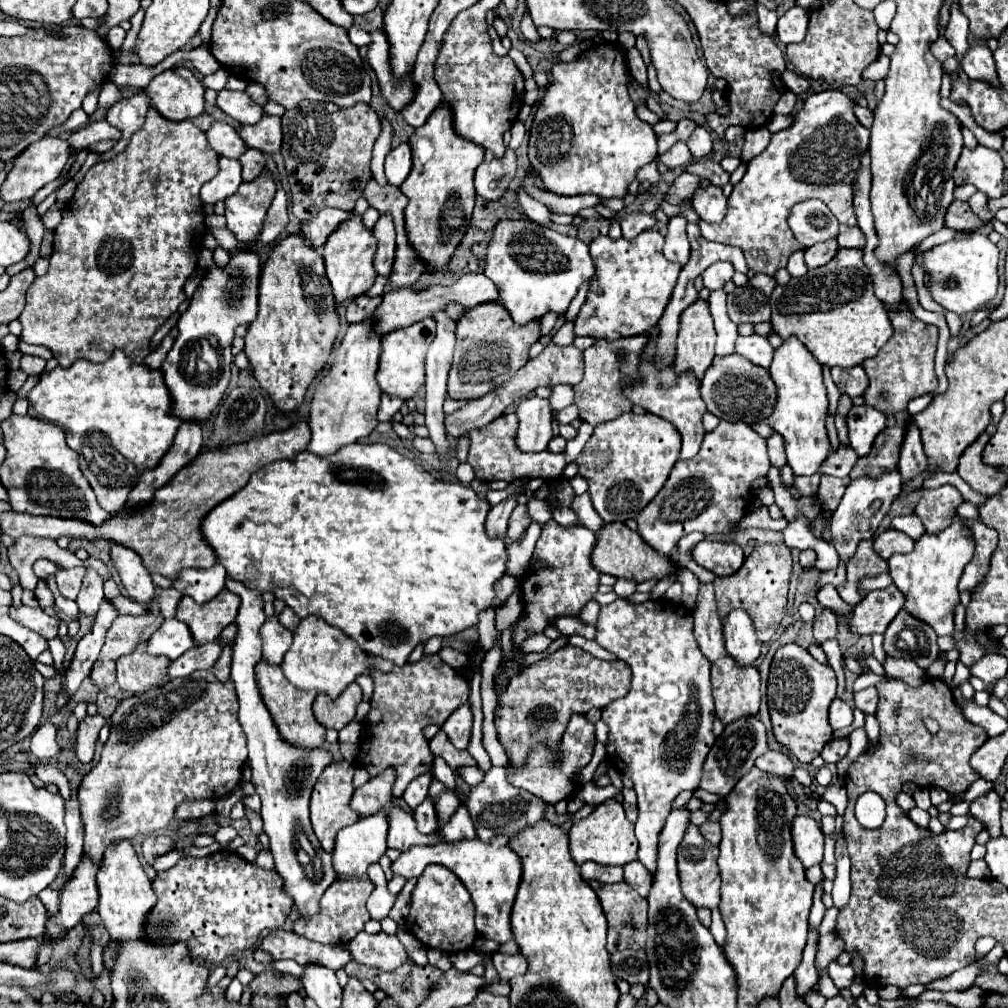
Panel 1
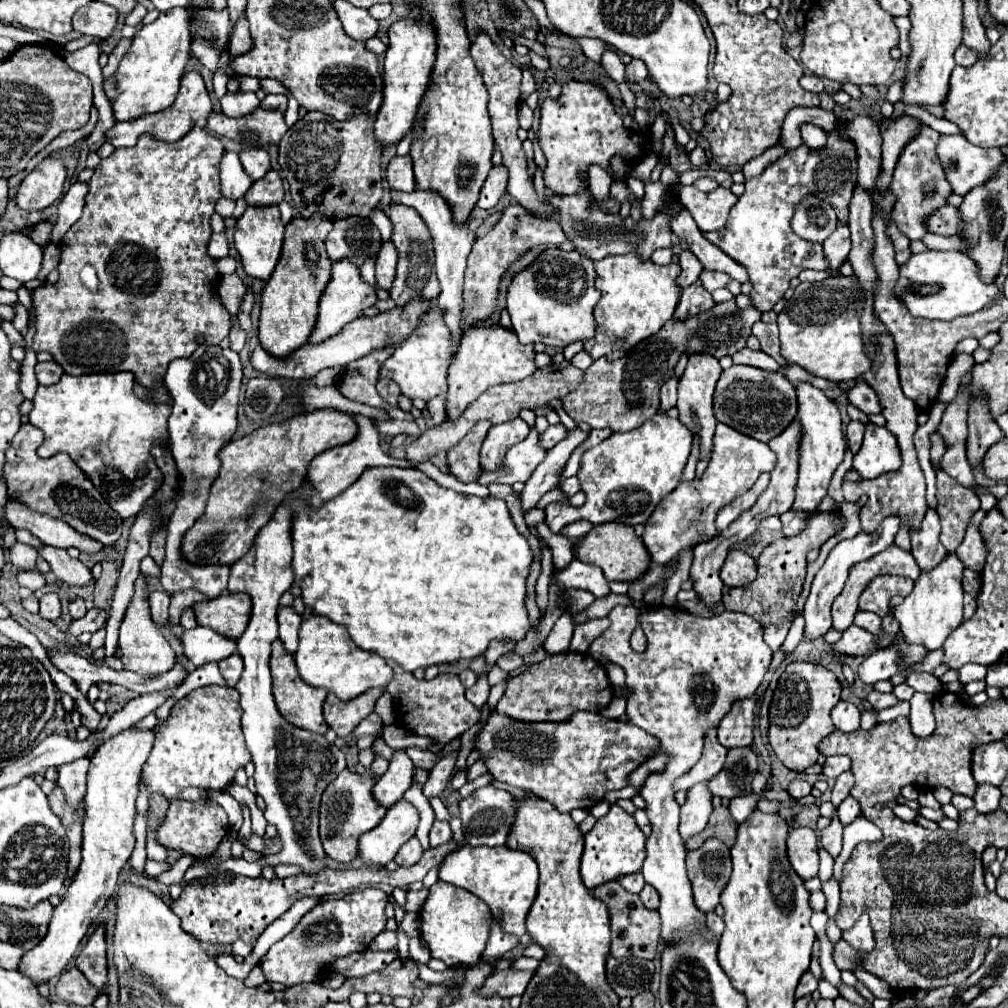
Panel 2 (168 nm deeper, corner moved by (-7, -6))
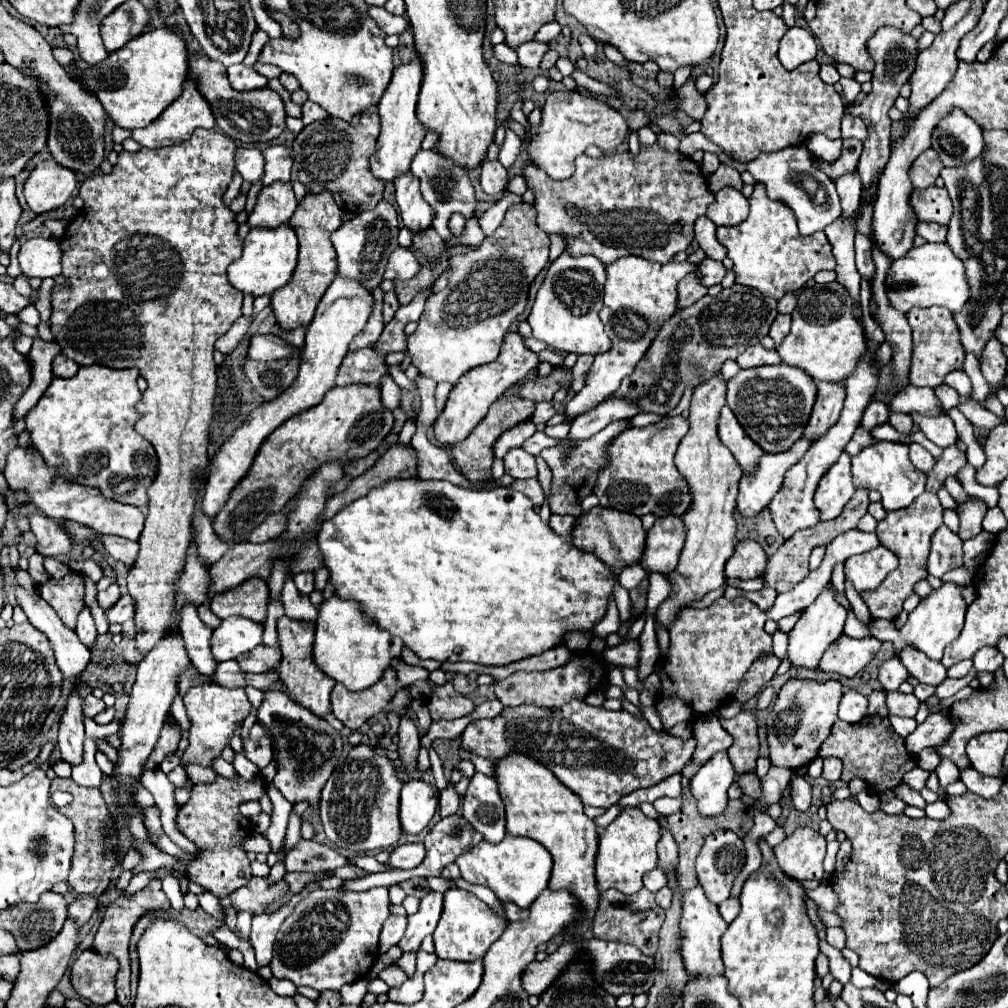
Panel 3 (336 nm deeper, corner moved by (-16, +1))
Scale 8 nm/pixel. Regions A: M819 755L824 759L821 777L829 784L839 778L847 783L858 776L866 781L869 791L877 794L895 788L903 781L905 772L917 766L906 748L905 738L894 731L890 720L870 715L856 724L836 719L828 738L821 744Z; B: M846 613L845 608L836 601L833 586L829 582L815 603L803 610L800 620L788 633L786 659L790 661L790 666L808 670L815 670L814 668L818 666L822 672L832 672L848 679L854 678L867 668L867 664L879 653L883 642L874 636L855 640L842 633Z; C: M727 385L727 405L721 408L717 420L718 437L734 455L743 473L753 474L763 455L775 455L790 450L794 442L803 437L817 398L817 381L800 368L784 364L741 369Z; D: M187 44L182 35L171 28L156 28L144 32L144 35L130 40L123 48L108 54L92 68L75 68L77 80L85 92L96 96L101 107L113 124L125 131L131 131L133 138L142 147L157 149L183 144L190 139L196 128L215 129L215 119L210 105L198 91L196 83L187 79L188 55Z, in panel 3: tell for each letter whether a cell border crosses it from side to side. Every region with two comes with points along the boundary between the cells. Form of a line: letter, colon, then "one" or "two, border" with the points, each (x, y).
A: two, border (824, 759), (834, 756), (841, 762), (840, 777)
B: two, border (842, 634), (823, 652), (817, 663), (818, 665)
C: two, border (727, 404), (745, 433), (765, 454)
D: two, border (187, 79), (182, 84), (179, 96), (153, 122), (131, 131)

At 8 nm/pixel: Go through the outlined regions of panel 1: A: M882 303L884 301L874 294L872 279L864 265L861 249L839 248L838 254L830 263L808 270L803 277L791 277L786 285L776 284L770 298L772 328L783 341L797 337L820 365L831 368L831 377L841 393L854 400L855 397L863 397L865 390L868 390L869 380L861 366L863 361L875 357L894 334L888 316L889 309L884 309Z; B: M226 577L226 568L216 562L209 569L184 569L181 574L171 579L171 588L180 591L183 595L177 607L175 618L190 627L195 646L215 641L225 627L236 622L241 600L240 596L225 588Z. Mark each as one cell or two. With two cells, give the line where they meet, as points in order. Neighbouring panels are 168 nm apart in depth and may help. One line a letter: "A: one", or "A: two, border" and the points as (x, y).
A: two, border (860, 366), (855, 364), (851, 367), (836, 366), (831, 368)
B: two, border (224, 587), (214, 598), (203, 603), (196, 602), (187, 595), (183, 596)

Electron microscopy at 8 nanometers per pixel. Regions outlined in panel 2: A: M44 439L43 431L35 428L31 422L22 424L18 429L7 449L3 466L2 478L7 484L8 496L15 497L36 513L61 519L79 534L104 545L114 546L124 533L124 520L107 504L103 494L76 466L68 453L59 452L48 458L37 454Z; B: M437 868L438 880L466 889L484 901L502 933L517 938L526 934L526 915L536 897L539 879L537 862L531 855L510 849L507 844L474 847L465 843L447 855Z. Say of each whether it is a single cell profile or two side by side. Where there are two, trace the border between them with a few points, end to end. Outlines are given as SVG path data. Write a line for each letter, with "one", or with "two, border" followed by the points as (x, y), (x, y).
A: one
B: one

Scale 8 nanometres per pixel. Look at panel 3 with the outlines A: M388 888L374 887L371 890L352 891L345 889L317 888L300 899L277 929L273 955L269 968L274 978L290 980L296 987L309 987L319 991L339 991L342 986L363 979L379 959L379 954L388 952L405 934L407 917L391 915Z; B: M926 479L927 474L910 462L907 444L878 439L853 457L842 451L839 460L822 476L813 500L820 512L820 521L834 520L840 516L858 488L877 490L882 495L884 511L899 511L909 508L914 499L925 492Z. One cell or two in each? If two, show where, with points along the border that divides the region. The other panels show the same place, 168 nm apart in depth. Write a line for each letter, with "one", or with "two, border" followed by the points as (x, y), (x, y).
A: two, border (390, 915), (383, 921), (379, 931), (378, 949), (381, 952)
B: two, border (851, 457), (850, 470), (852, 482), (857, 488)

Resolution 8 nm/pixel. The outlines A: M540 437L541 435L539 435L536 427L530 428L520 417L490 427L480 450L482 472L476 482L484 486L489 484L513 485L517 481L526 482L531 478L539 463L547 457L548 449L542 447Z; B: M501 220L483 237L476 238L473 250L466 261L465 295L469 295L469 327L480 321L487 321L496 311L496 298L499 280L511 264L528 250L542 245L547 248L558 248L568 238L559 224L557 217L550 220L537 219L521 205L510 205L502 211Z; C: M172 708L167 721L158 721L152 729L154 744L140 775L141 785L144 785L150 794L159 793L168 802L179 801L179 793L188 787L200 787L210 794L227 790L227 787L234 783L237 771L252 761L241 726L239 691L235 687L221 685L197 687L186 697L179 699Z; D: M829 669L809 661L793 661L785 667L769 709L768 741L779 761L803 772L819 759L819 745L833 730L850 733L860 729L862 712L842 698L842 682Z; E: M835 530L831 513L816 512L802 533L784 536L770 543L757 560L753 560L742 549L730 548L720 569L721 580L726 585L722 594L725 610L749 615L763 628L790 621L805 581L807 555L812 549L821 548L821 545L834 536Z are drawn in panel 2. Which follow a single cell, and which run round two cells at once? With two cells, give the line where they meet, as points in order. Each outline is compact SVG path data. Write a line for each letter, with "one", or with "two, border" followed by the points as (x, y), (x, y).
A: two, border (530, 428), (519, 442), (506, 451), (500, 468), (482, 472)
B: one
C: one
D: two, border (841, 697), (830, 710), (830, 719), (836, 729)
E: two, border (756, 560), (755, 577), (749, 583), (726, 588)

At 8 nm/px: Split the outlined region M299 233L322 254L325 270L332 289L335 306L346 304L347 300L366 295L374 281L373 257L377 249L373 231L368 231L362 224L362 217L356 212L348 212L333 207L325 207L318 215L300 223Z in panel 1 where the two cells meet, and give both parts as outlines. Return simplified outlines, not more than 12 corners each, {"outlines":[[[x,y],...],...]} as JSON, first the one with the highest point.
{"outlines":[[[325,207],[300,223],[299,233],[318,250],[351,212]],[[362,217],[319,249],[335,306],[366,295],[377,249]]]}

